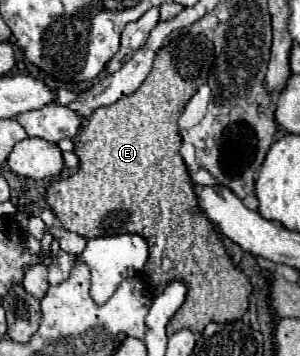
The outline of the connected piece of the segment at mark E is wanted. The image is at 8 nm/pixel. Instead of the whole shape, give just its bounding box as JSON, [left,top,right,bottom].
[46,34,252,336]

